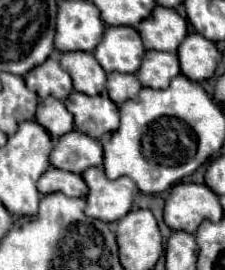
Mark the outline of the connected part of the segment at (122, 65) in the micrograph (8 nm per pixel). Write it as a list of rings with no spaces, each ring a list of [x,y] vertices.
[[[107,26],[103,40],[99,42],[99,46],[95,48],[93,54],[95,54],[97,62],[101,62],[101,66],[105,66],[105,72],[117,70],[117,72],[131,72],[133,74],[141,66],[145,48],[143,48],[141,36],[137,34],[135,28],[131,28],[131,26]]]

